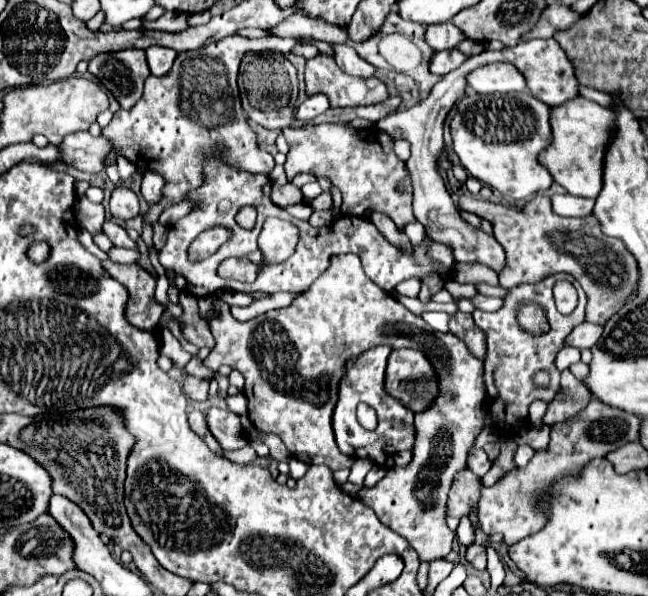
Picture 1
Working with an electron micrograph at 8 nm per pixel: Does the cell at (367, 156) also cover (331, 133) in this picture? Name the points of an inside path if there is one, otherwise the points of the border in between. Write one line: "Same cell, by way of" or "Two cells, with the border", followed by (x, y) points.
Same cell, by way of (353, 139)

